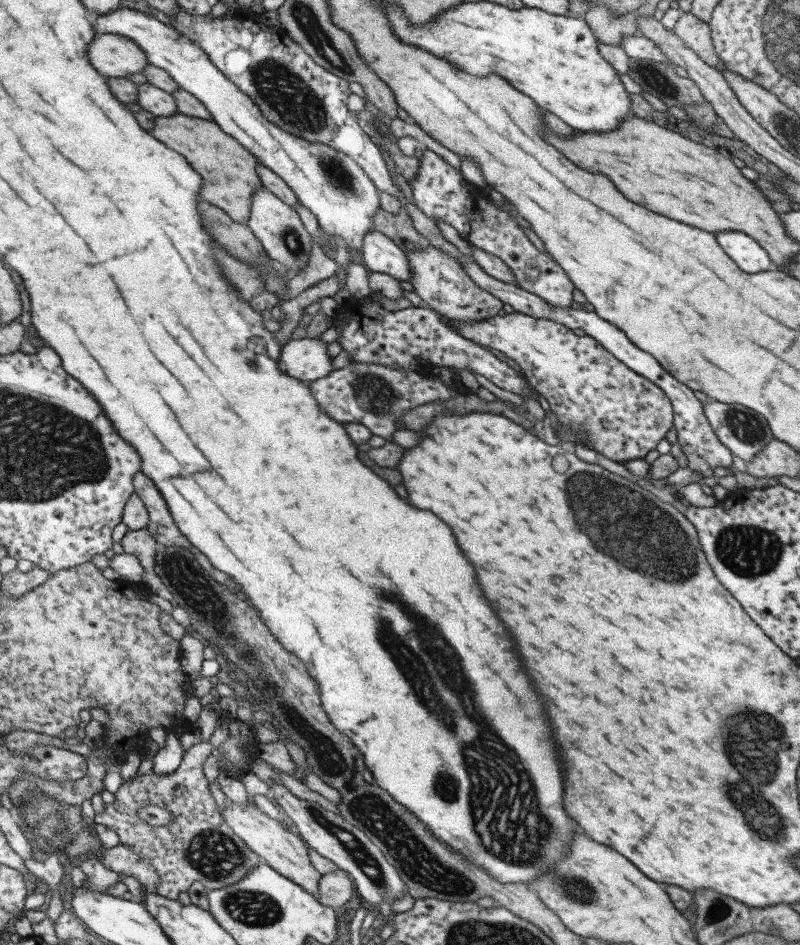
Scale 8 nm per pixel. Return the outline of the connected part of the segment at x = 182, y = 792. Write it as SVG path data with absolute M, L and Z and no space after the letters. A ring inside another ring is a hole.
M237 719L231 720L227 729L215 729L214 734L211 736L208 742L198 740L193 745L189 746L184 751L180 765L173 771L169 772L165 776L161 774L153 774L150 771L147 774L135 774L130 780L121 783L119 788L114 794L114 801L109 804L103 803L103 812L101 814L95 814L93 823L102 827L107 826L115 832L118 838L119 844L131 848L133 854L137 854L137 858L145 858L147 862L151 862L151 866L155 868L157 872L157 885L155 885L155 892L163 898L169 898L169 900L176 900L177 894L181 892L187 892L187 888L193 884L193 882L200 882L205 886L207 891L217 890L217 888L225 888L229 884L235 884L237 880L241 880L247 872L251 872L257 864L259 864L259 857L245 845L245 843L237 836L233 834L233 831L227 826L227 823L223 821L221 817L221 811L217 804L213 801L209 789L207 788L207 780L202 773L202 764L206 756L213 749L217 749L221 745L221 741L229 735L249 735L251 739L257 741L256 732L252 726L240 722ZM148 804L155 804L161 808L163 812L170 812L172 818L167 820L167 824L151 825L138 818L136 810L143 808Z

